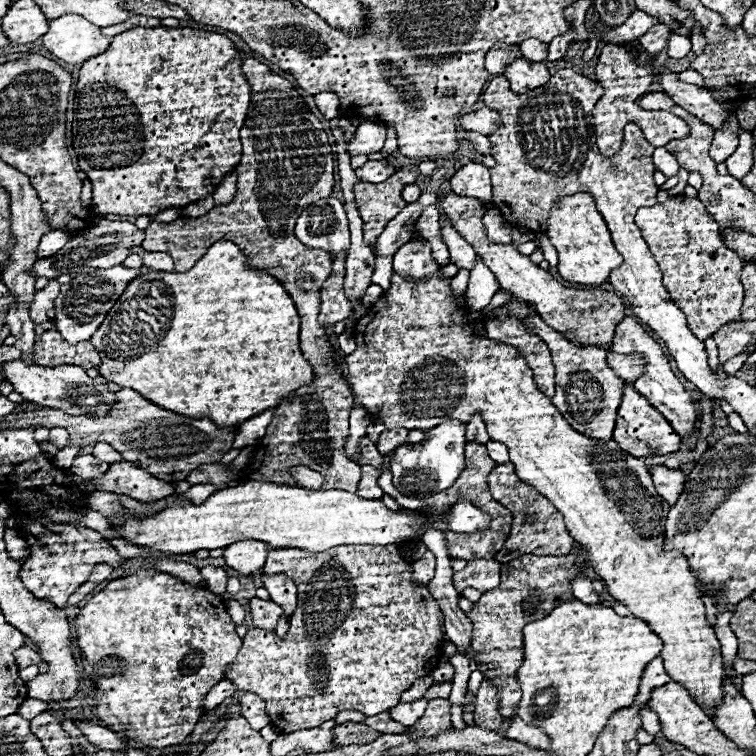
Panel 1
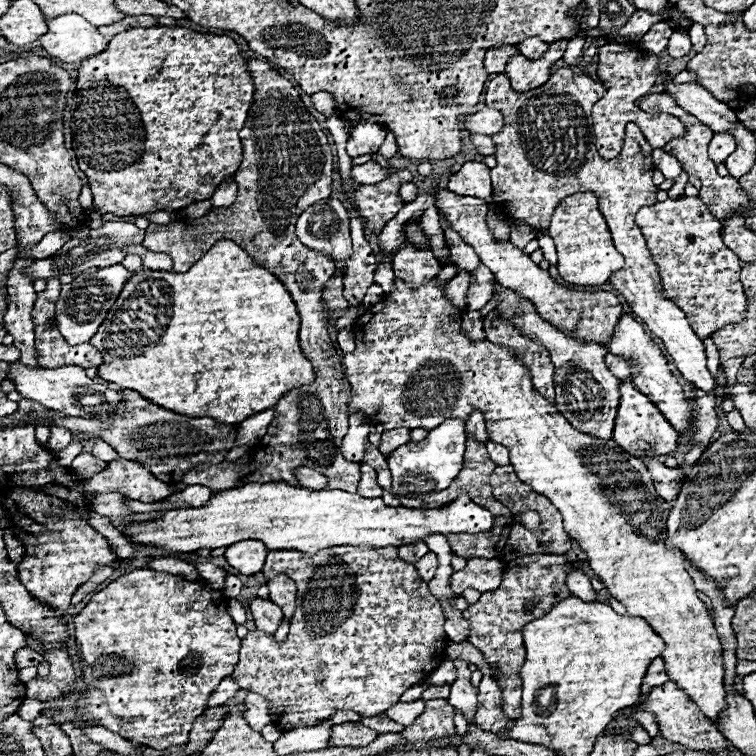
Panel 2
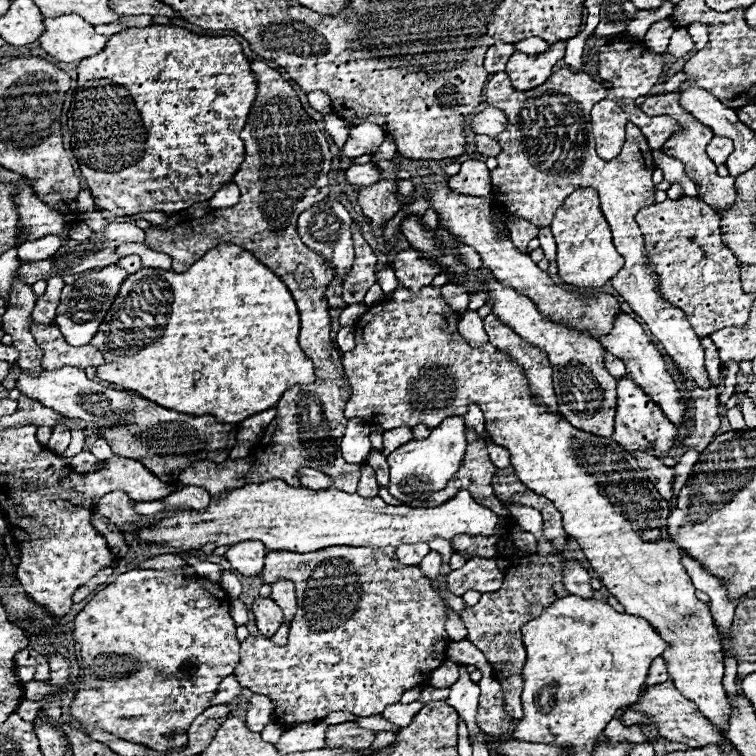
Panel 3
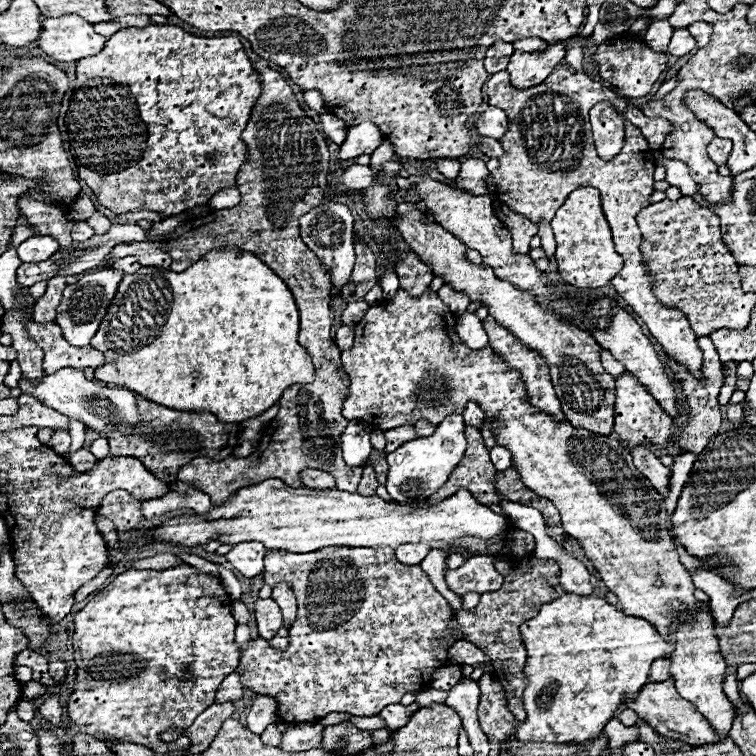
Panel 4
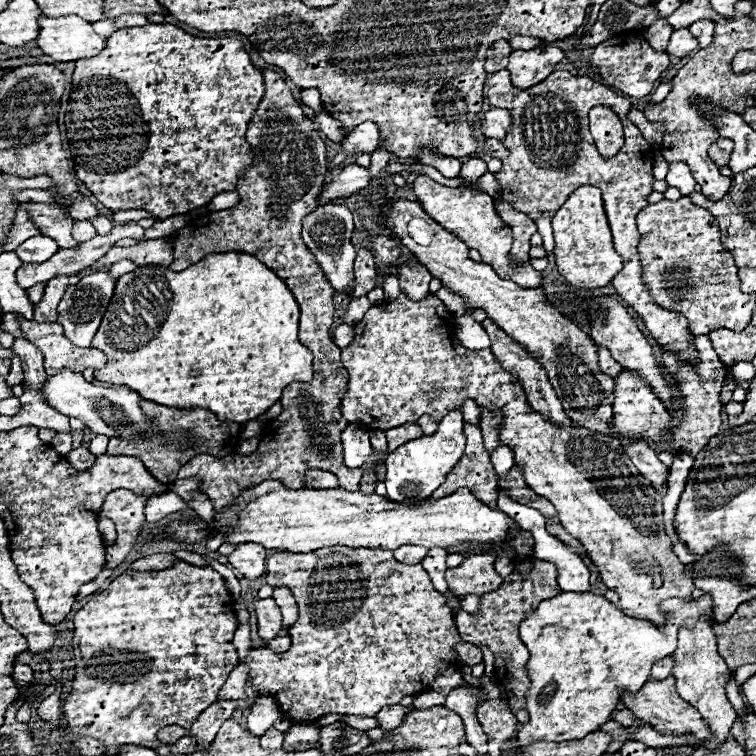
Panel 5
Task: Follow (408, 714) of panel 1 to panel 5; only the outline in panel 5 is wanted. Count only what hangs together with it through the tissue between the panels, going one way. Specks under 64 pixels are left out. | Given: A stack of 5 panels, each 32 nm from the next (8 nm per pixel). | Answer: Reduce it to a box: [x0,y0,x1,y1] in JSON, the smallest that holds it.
[376,704,414,730]

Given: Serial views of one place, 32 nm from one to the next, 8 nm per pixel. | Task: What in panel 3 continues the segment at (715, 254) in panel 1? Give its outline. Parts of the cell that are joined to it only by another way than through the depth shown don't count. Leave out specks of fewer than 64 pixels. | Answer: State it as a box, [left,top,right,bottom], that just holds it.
[636,196,752,338]

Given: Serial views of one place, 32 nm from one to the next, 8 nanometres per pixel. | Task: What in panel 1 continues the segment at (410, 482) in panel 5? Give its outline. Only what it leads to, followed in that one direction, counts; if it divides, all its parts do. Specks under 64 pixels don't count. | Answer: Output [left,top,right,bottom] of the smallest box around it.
[392,420,466,498]

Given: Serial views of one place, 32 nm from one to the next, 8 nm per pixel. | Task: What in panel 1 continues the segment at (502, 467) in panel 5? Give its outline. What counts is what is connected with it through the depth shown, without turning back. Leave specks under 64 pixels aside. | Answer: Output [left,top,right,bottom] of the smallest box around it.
[486,440,508,464]

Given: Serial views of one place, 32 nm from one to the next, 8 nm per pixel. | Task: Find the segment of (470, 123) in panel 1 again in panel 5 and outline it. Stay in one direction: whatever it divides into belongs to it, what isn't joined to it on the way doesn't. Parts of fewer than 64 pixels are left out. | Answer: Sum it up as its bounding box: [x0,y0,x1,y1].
[480,108,512,140]

